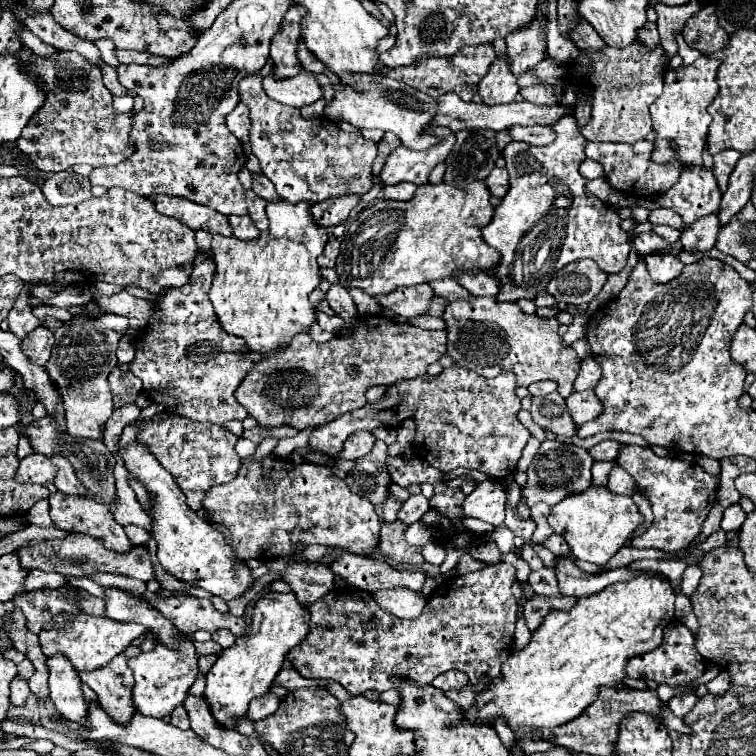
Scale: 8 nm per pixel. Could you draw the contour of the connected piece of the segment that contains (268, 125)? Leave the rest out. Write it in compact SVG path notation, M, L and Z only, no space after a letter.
M246 74L240 80L240 102L248 106L250 110L252 152L260 162L262 174L274 182L276 192L284 200L292 204L308 200L314 204L326 198L336 198L336 196L346 196L346 194L366 194L374 188L372 162L376 158L376 142L366 140L360 130L344 132L336 128L334 122L328 122L326 118L316 118L316 120L302 118L302 114L296 108L270 100L266 92L262 90L262 74Z

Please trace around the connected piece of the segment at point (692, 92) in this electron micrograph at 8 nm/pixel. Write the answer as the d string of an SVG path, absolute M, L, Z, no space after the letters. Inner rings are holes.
M702 54L694 64L668 70L664 76L664 92L656 98L656 102L650 106L654 130L656 130L656 150L652 152L654 162L668 164L674 158L678 158L684 166L700 166L702 164L702 152L706 144L706 134L710 126L710 112L708 106L718 94L718 82L716 82L716 70L720 66L720 60L710 58ZM670 140L676 142L678 150L670 150Z

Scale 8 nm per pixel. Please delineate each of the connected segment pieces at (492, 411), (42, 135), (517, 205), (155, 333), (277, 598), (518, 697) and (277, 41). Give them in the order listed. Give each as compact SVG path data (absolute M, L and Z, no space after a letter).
M462 366L444 368L436 378L414 378L388 386L386 396L376 404L366 404L358 410L342 414L328 426L320 426L308 440L308 446L334 456L344 440L356 430L372 430L382 424L400 424L406 418L416 420L414 454L430 466L452 472L456 468L478 470L490 480L504 480L516 470L522 450L528 442L528 430L518 422L516 412L520 398L514 394L516 378L502 372L496 378L482 378Z
M30 50L20 52L24 60L32 60L32 74L46 92L44 106L32 116L32 122L18 138L18 148L32 158L38 170L60 172L76 164L112 166L120 164L132 154L128 132L132 126L132 112L114 114L112 94L102 84L98 66L88 64L80 54L60 52L52 58L40 58Z
M574 108L568 118L560 118L554 124L556 140L548 146L532 146L526 142L510 142L502 156L506 160L506 170L510 174L510 190L502 198L502 204L494 210L494 218L482 230L482 240L500 252L500 262L496 264L496 278L500 278L500 294L498 302L518 302L520 298L534 300L538 292L546 290L552 276L566 264L576 262L580 258L596 260L596 264L606 272L614 274L626 266L630 244L628 232L620 228L622 218L602 200L586 194L586 178L580 176L578 168L584 162L584 146L586 138L580 134Z
M198 250L188 282L152 300L158 308L160 322L148 322L144 332L136 338L136 356L130 362L130 372L142 380L142 392L148 394L154 404L164 406L164 412L178 418L224 424L248 416L240 402L236 402L234 390L238 390L248 370L262 358L260 354L244 354L244 340L220 330L220 322L216 322L216 312L208 298L214 270L212 256Z
M266 592L260 596L252 608L250 634L236 638L234 646L222 650L220 658L206 674L206 700L214 718L226 726L234 728L236 718L246 716L246 708L252 698L268 692L276 674L282 668L284 656L296 644L300 644L308 634L308 604L298 602L294 592Z
M654 572L652 576L648 574L638 574L636 578L628 580L628 582L616 582L616 584L610 584L606 586L602 592L598 594L592 594L592 596L582 596L576 600L576 606L568 612L562 612L562 610L554 610L552 614L548 614L548 618L544 618L544 622L532 632L532 638L528 642L528 646L524 646L520 652L512 652L508 656L508 660L504 662L504 670L502 670L502 676L496 678L496 682L492 682L490 686L486 686L482 692L478 692L476 696L476 706L472 706L470 710L464 710L464 714L472 720L472 722L484 722L484 724L492 724L498 716L504 716L508 726L516 732L524 732L524 734L530 734L532 728L554 728L554 726L562 726L566 722L570 722L572 718L580 716L582 710L586 706L590 706L594 700L596 700L596 694L598 694L598 688L600 686L620 686L624 684L624 678L626 678L626 658L634 658L634 656L640 656L640 654L646 654L654 648L660 646L662 642L662 632L664 632L664 626L668 626L668 622L674 620L674 608L672 608L672 584L668 582L668 578L660 572Z
M290 6L290 10L284 16L284 22L280 26L280 34L276 34L276 38L272 38L270 58L276 64L274 74L278 78L300 74L296 42L300 38L300 18L302 16L304 16L304 10L300 6Z

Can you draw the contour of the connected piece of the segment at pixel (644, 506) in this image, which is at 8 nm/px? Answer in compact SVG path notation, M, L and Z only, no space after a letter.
M636 492L632 495L632 499L635 501L636 505L638 505L639 512L644 517L644 523L638 529L635 530L630 539L633 539L634 537L636 537L636 535L638 536L645 532L654 519L650 502L644 495L640 494L639 492Z

